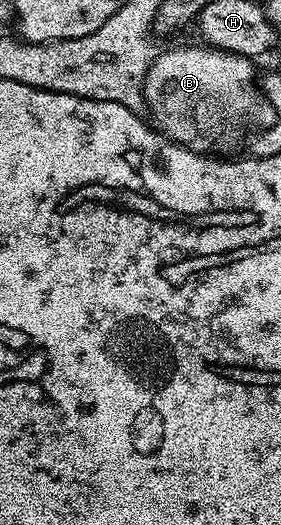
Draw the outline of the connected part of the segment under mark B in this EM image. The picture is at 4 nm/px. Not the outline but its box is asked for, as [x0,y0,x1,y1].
[143,46,255,156]

